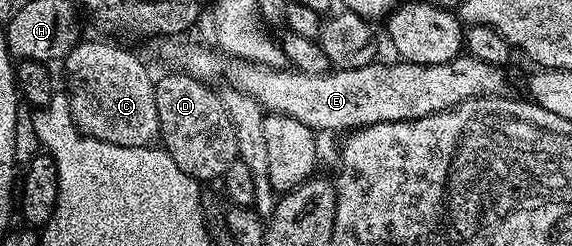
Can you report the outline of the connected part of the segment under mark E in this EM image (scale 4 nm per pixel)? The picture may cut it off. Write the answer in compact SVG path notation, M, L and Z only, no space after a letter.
M167 40L162 43L163 58L172 62L176 71L189 73L206 83L223 74L230 89L245 92L263 106L264 111L293 116L293 120L301 120L301 124L316 132L343 129L350 132L378 122L408 122L442 110L453 110L465 100L497 98L508 93L507 78L500 67L485 64L470 56L460 56L449 64L432 66L402 60L382 66L382 61L376 60L365 68L303 74L294 68L268 68L258 66L256 62L224 57L210 45L207 47L199 42L183 41L187 40Z

